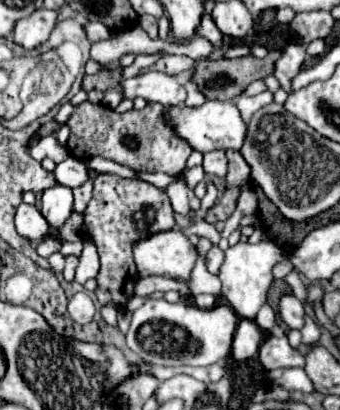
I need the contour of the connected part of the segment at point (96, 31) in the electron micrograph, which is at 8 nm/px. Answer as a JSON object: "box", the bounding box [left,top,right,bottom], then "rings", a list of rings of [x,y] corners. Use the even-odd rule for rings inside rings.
{"box":[84,21,112,43],"rings":[[[84,21],[84,31],[86,31],[86,37],[94,43],[94,41],[100,41],[100,39],[108,39],[112,33],[108,31],[106,25],[98,23],[98,21]]]}

